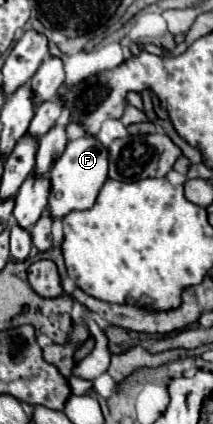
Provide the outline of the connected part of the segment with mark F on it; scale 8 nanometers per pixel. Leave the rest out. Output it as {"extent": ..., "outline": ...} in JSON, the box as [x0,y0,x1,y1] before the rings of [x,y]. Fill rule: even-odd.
{"extent":[48,135,108,219],"outline":[[[90,135],[70,141],[66,145],[66,151],[50,171],[50,181],[52,181],[50,203],[48,203],[50,215],[58,219],[74,209],[90,209],[106,179],[108,179],[108,149],[96,137]]]}

